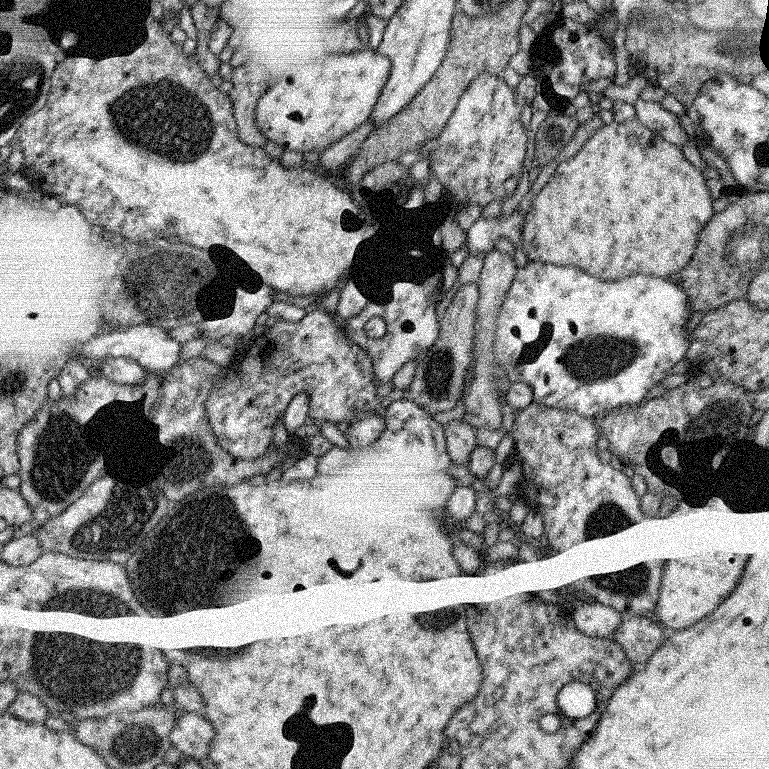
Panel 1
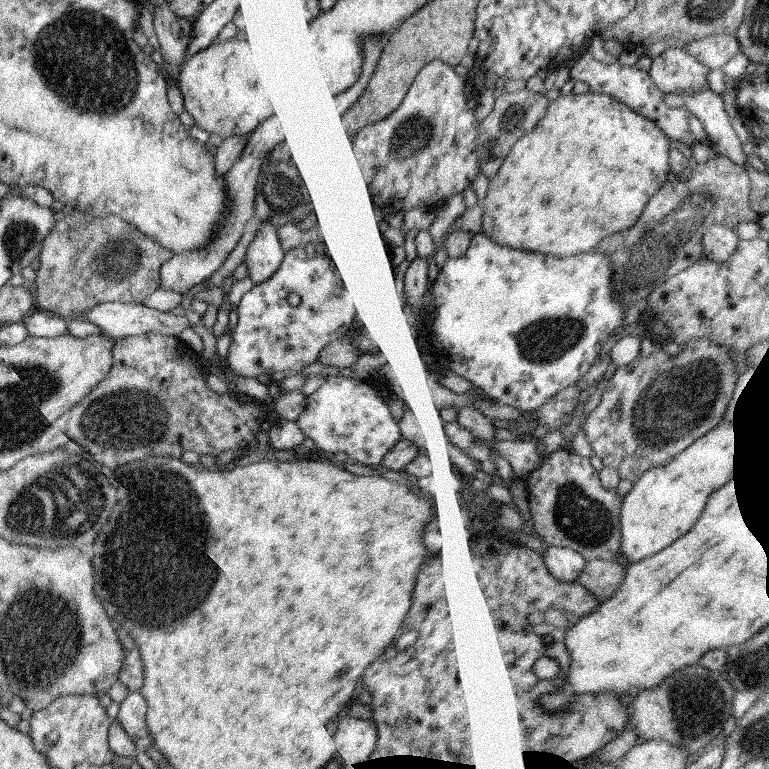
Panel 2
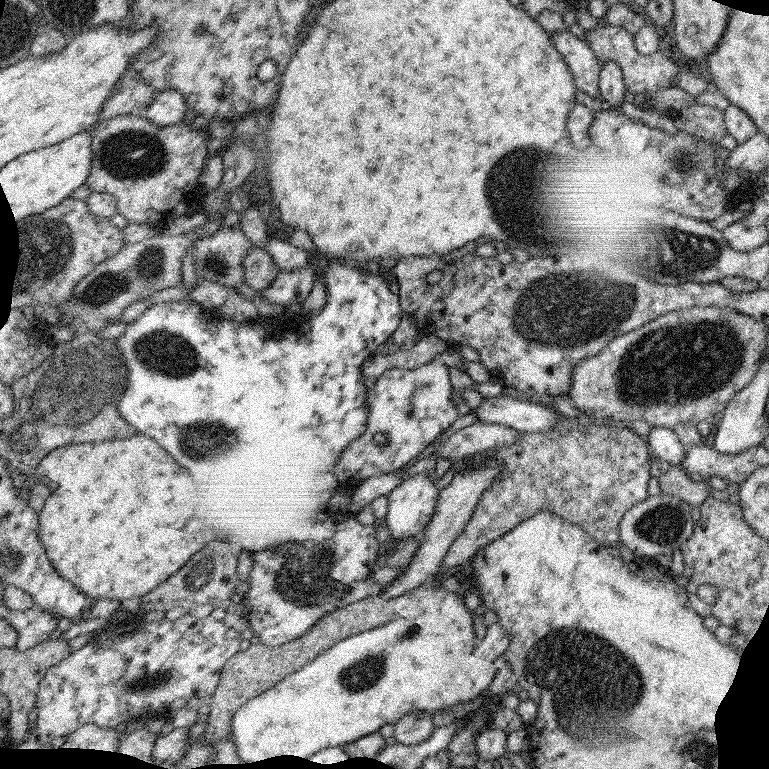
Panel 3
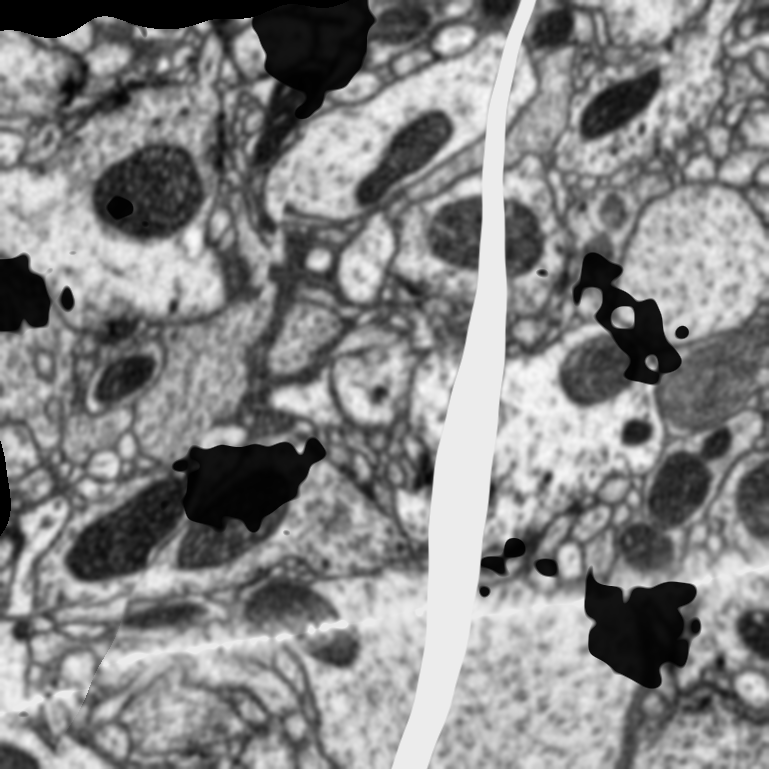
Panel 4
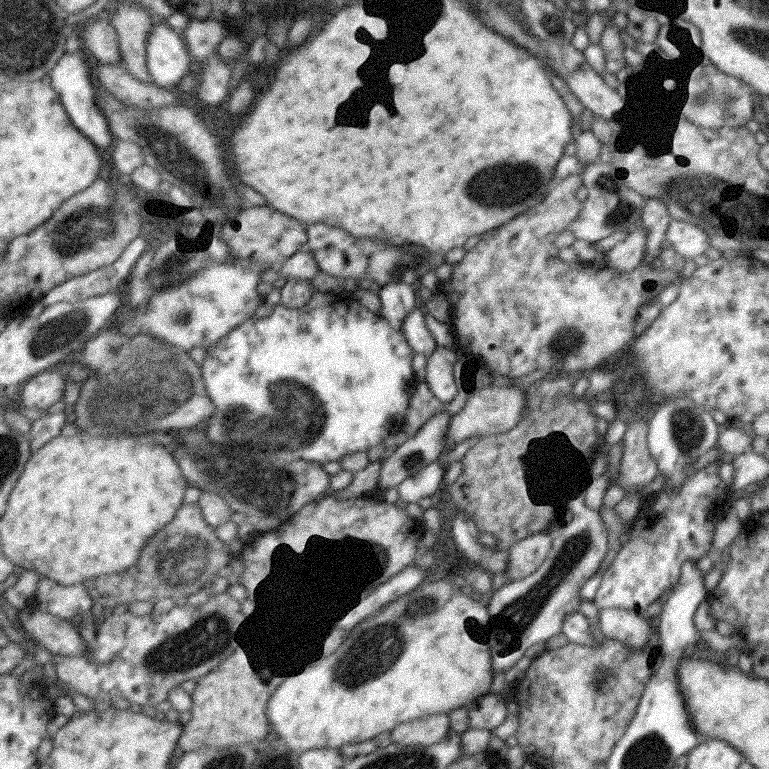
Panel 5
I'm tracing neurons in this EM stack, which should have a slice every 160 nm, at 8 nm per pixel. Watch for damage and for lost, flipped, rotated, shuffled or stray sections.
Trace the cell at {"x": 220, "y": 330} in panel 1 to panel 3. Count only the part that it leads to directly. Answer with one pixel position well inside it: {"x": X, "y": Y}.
{"x": 454, "y": 506}

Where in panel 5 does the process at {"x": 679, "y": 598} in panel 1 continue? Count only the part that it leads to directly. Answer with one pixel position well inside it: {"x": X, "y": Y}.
{"x": 36, "y": 156}

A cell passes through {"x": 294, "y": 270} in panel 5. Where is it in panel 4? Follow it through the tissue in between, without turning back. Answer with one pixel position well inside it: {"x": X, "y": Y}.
{"x": 570, "y": 558}

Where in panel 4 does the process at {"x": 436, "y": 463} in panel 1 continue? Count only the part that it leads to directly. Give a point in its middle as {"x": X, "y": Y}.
{"x": 594, "y": 406}

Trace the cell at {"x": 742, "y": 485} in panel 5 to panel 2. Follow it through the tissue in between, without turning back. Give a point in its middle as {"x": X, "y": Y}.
{"x": 40, "y": 325}

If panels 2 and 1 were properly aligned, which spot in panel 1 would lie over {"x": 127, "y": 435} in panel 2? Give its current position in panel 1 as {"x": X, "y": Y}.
{"x": 185, "y": 478}

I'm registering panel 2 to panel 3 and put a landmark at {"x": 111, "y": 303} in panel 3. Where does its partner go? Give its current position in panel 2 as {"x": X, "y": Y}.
{"x": 594, "y": 377}

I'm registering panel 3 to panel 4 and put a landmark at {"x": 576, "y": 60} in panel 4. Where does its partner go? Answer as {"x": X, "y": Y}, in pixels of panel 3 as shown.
{"x": 202, "y": 724}

